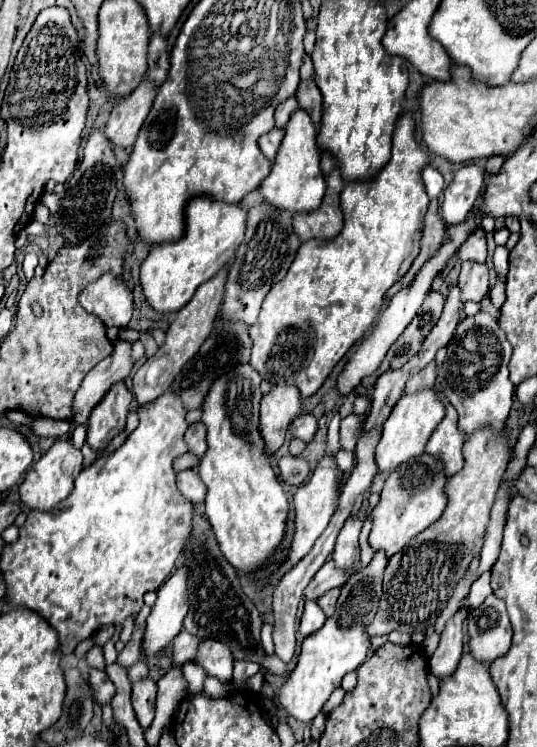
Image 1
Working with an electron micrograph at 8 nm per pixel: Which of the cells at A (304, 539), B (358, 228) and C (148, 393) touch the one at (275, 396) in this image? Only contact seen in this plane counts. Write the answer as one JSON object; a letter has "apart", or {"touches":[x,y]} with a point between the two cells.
{"A":"apart","B":{"touches":[295,387]},"C":"apart"}

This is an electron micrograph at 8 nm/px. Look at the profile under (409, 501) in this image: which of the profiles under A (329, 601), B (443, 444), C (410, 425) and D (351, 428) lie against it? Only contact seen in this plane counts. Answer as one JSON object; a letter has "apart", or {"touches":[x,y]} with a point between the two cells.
{"A":"apart","B":{"touches":[443,471]},"C":{"touches":[399,465]},"D":"apart"}

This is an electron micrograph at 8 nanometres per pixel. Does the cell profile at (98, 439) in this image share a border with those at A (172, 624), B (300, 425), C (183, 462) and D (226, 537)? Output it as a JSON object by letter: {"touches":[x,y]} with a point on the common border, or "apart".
{"A":"apart","B":"apart","C":"apart","D":"apart"}

